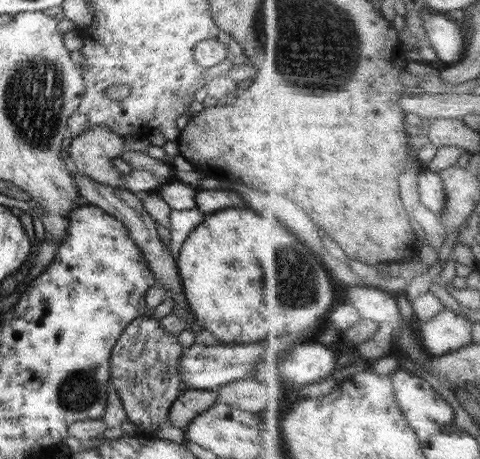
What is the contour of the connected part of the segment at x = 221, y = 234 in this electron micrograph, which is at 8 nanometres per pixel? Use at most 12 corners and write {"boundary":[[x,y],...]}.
{"boundary":[[207,214],[175,259],[220,344],[313,336],[329,268],[279,218]]}

